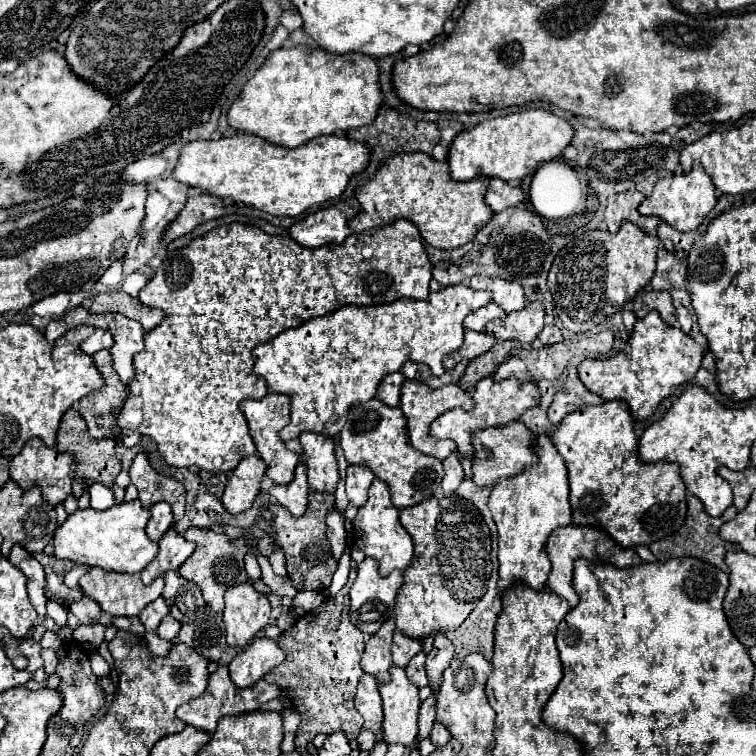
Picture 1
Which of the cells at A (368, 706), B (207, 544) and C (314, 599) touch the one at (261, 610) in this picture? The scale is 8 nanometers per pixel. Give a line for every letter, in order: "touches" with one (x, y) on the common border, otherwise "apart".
A: apart
B: touches (228, 589)
C: apart

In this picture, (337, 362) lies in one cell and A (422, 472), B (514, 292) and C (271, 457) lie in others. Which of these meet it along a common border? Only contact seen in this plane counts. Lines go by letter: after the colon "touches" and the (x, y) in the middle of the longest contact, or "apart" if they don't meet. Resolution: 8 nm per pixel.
A: touches (348, 411)
B: touches (483, 290)
C: touches (289, 412)

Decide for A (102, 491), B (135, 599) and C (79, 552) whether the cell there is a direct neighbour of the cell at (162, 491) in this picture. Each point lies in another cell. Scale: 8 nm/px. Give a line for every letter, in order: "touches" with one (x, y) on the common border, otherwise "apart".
A: apart
B: apart
C: touches (141, 504)

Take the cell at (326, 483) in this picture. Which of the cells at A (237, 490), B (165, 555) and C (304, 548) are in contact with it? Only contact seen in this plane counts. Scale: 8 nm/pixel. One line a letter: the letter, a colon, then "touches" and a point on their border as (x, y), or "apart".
A: apart
B: apart
C: touches (322, 492)

